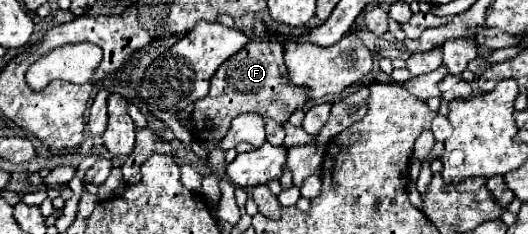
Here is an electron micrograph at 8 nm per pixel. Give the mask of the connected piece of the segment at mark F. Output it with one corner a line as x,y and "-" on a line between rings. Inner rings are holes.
264,40
248,42
244,50
228,58
216,70
208,96
194,104
194,112
190,116
192,136
208,146
208,166
212,170
226,168
226,152
220,148
220,142
230,128
230,120
234,120
238,114
256,112
284,124
292,112
304,108
308,102
308,90
304,90
304,86
292,86
292,82
288,82
286,70
282,44

